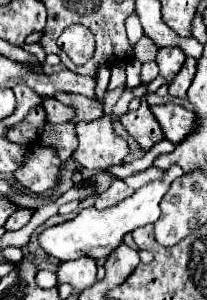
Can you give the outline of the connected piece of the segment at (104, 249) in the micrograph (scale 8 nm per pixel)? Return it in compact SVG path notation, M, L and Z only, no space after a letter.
M171 165L169 169L165 169L161 181L151 181L147 185L143 185L141 189L137 189L131 197L123 199L121 203L109 207L109 209L103 209L103 211L97 211L95 207L89 207L89 209L83 209L75 219L67 221L67 223L61 223L61 225L55 225L55 227L49 227L41 233L39 241L41 241L41 247L57 257L59 261L69 261L69 259L79 259L83 255L91 257L91 259L107 259L123 241L123 237L127 233L133 233L137 227L143 227L143 225L149 225L149 223L155 223L159 219L157 215L157 209L159 209L159 201L161 201L161 195L169 189L169 185L179 177L179 165Z

